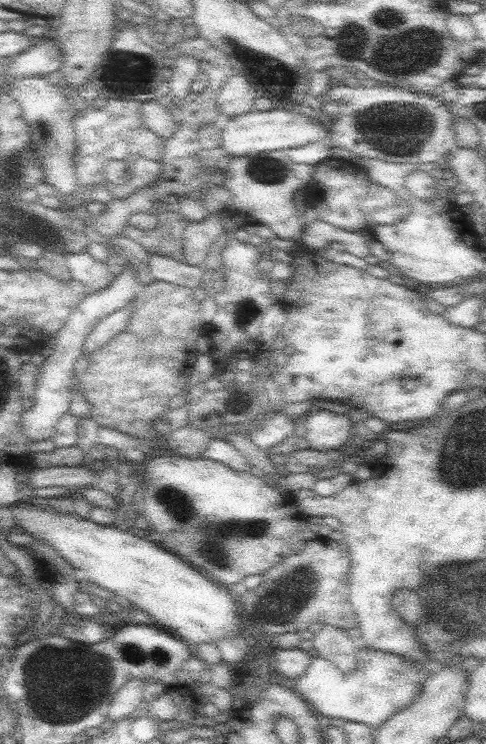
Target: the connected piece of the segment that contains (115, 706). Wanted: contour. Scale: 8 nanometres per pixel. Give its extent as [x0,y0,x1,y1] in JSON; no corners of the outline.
[108,678,153,722]

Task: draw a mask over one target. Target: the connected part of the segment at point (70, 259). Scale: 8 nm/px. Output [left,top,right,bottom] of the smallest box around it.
[66,252,114,294]

